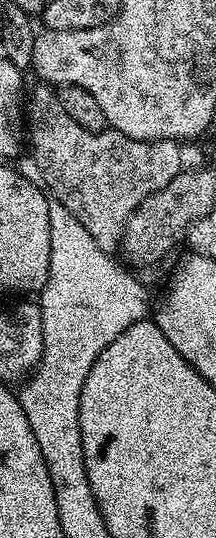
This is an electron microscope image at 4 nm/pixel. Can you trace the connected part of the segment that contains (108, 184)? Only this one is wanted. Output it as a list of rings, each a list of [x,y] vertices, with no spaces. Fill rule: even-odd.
[[[54,91],[51,92],[35,92],[30,93],[29,103],[25,108],[25,116],[29,121],[29,155],[37,162],[37,166],[41,169],[41,178],[43,179],[46,191],[52,197],[65,206],[65,210],[69,210],[69,214],[73,214],[73,218],[77,218],[77,222],[81,222],[81,226],[85,226],[85,230],[89,230],[89,234],[93,234],[93,238],[97,242],[97,246],[101,246],[101,250],[114,253],[120,247],[123,239],[123,228],[127,225],[127,219],[133,214],[133,210],[137,210],[137,206],[141,202],[145,202],[145,198],[149,198],[149,194],[153,194],[157,190],[161,190],[161,186],[173,182],[175,175],[183,171],[185,161],[183,161],[183,152],[178,143],[173,140],[134,140],[125,134],[114,130],[104,130],[102,132],[90,132],[81,126],[77,126],[77,122],[67,120],[65,109],[61,107],[58,95]],[[66,121],[67,128],[55,128],[61,122]],[[47,148],[52,148],[51,156],[55,160],[59,160],[59,168],[51,169],[51,164],[43,155],[46,154]]]

